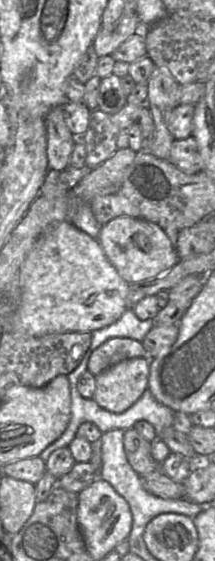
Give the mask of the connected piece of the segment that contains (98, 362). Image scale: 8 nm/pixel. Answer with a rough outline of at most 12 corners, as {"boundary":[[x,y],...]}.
{"boundary":[[111,338],[93,351],[96,376],[123,360],[148,357],[142,342]]}

